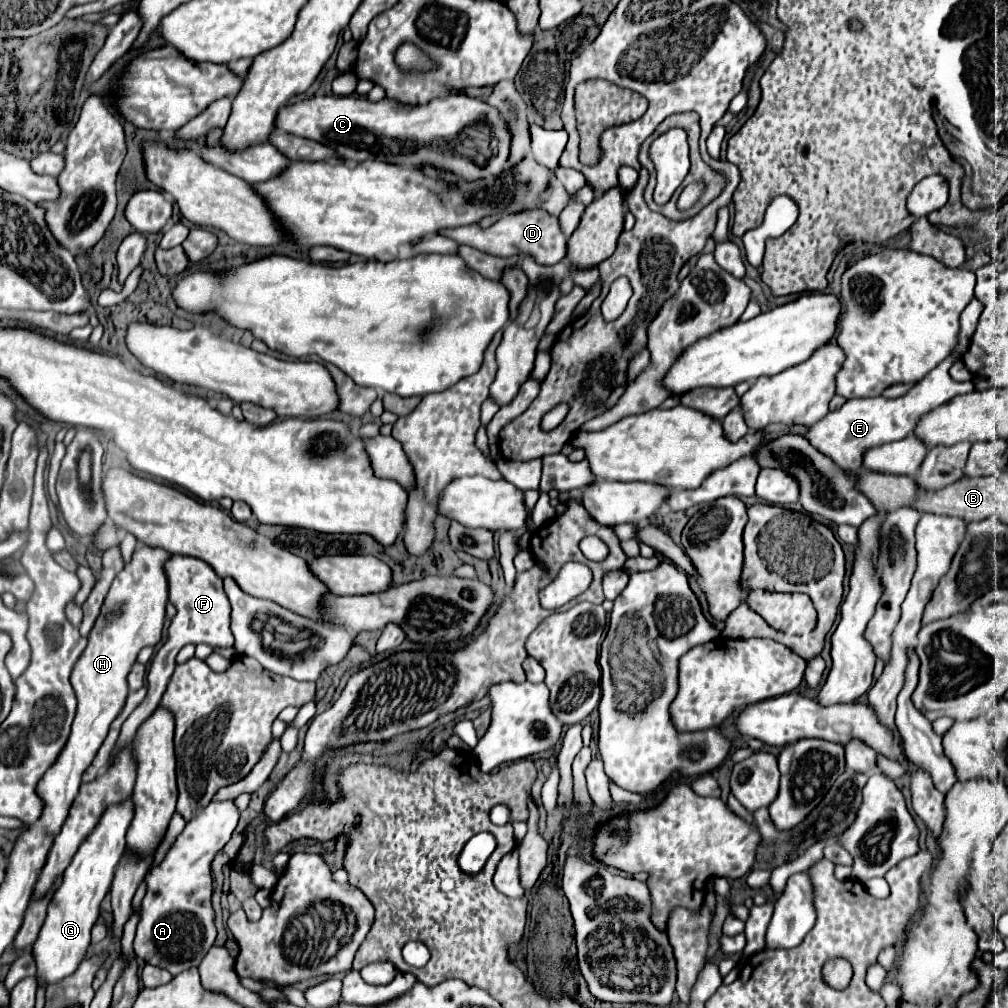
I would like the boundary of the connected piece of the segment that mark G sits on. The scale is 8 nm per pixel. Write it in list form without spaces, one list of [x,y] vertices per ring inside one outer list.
[[[127,798],[119,804],[107,806],[95,830],[81,842],[75,852],[71,864],[63,872],[63,884],[59,892],[53,896],[47,918],[41,926],[41,932],[33,944],[33,954],[37,962],[37,980],[39,984],[53,984],[55,980],[63,980],[71,976],[79,962],[85,956],[85,950],[91,942],[91,928],[97,922],[99,906],[105,894],[111,888],[111,880],[115,876],[115,868],[127,848],[125,834],[133,820],[133,800]]]

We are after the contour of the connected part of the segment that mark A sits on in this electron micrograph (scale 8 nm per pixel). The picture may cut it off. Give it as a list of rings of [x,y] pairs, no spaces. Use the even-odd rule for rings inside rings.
[[[233,802],[209,804],[207,808],[197,812],[195,818],[185,826],[185,830],[171,844],[159,866],[147,872],[147,894],[141,902],[141,918],[133,942],[133,950],[143,962],[161,966],[177,976],[179,972],[193,966],[193,950],[195,966],[211,950],[217,936],[215,912],[211,906],[211,862],[215,854],[229,842],[237,820],[239,812]]]

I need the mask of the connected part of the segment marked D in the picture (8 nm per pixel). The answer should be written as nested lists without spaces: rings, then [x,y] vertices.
[[[541,208],[505,214],[499,222],[495,222],[489,228],[479,228],[479,224],[467,224],[467,226],[459,226],[459,228],[445,228],[437,234],[443,234],[459,244],[467,244],[481,252],[495,254],[501,258],[515,256],[515,254],[531,254],[539,264],[547,264],[547,266],[561,262],[567,252],[567,238],[563,236],[563,232],[559,228],[559,220]]]

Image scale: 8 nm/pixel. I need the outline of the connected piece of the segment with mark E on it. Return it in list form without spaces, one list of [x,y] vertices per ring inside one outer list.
[[[971,300],[969,306],[961,312],[957,344],[951,350],[951,354],[939,364],[939,368],[933,368],[933,372],[929,372],[921,382],[913,384],[911,390],[905,396],[899,396],[899,398],[877,396],[877,398],[853,398],[853,400],[847,400],[839,410],[833,410],[827,416],[823,416],[823,420],[807,426],[803,438],[807,438],[811,442],[811,446],[817,448],[821,454],[829,456],[839,468],[855,472],[855,470],[859,470],[863,466],[863,456],[865,456],[867,450],[871,450],[875,446],[881,446],[881,444],[889,444],[889,442],[907,438],[909,434],[913,434],[919,416],[923,416],[925,412],[945,404],[953,396],[973,392],[975,390],[973,380],[955,382],[949,376],[949,368],[967,350],[967,344],[971,340],[971,332],[975,332],[975,324],[979,320],[979,312],[983,312],[983,304],[979,304],[979,300]]]

